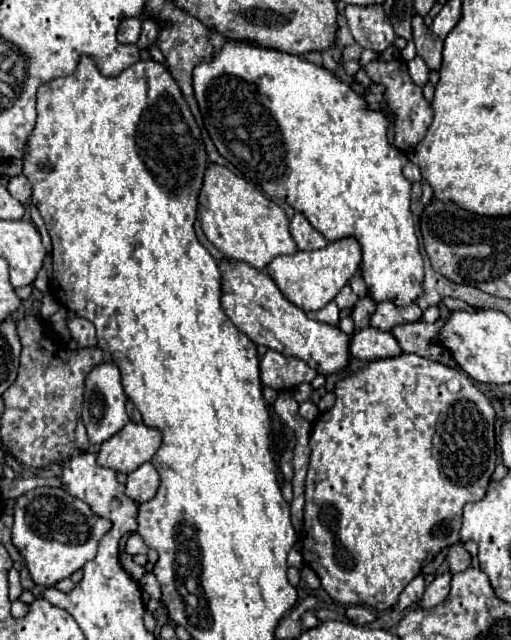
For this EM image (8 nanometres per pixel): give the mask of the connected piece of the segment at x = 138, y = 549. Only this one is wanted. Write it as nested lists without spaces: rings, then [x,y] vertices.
[[[138,531],[130,533],[130,537],[126,539],[126,553],[130,553],[130,555],[138,555],[138,553],[146,555],[148,553],[148,547],[146,547],[144,539],[138,535]]]

